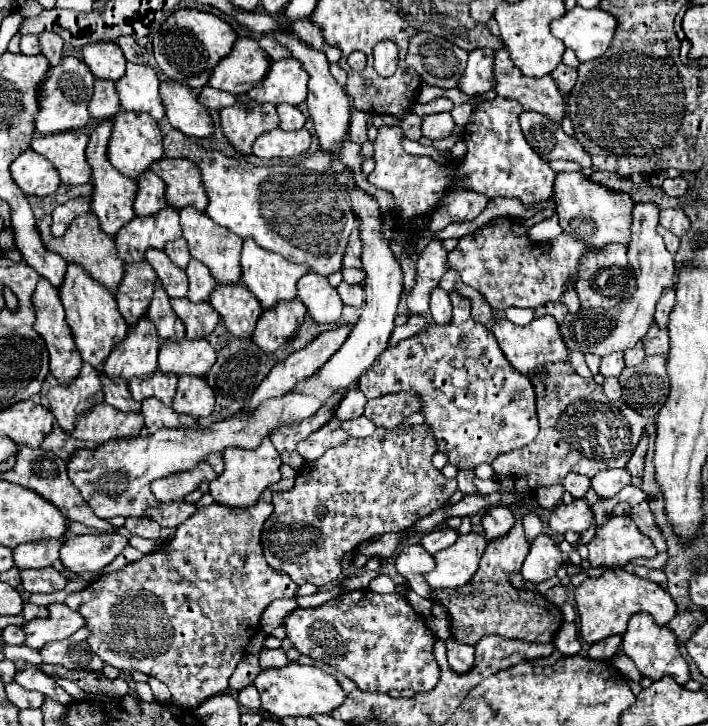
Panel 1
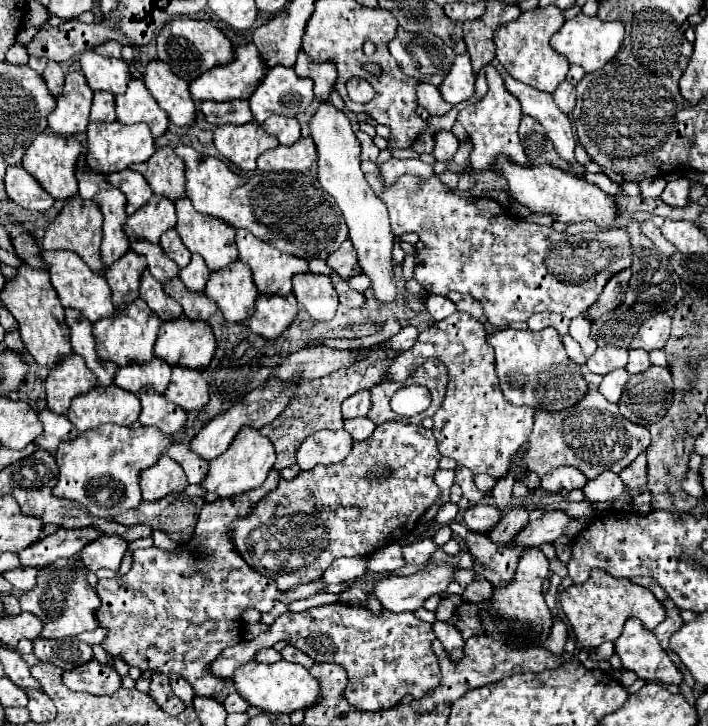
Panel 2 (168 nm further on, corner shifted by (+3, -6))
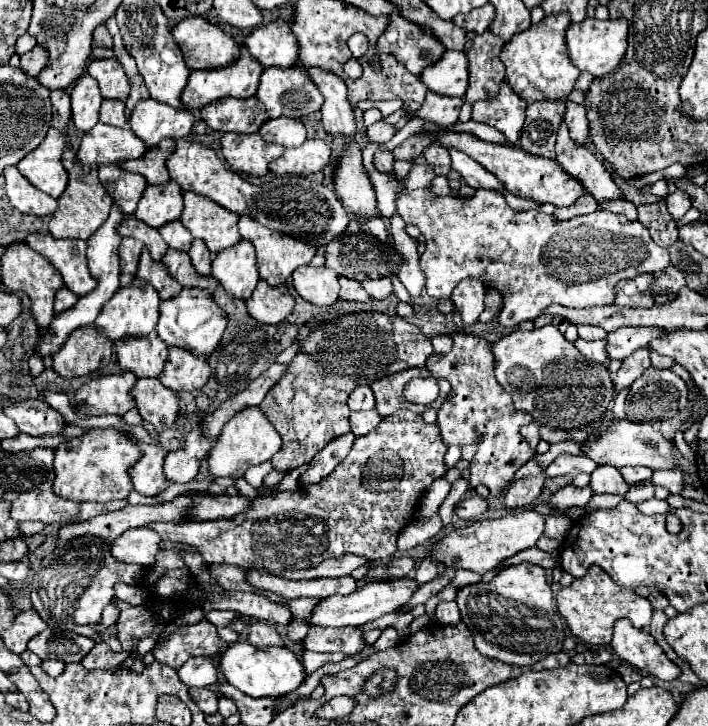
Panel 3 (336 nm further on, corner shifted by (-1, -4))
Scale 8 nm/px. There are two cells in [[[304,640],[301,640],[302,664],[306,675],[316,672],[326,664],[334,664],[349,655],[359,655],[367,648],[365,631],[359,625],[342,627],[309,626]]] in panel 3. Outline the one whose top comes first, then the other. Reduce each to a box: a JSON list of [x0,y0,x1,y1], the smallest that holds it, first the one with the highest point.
[[301,625,367,655],[302,648,347,675]]

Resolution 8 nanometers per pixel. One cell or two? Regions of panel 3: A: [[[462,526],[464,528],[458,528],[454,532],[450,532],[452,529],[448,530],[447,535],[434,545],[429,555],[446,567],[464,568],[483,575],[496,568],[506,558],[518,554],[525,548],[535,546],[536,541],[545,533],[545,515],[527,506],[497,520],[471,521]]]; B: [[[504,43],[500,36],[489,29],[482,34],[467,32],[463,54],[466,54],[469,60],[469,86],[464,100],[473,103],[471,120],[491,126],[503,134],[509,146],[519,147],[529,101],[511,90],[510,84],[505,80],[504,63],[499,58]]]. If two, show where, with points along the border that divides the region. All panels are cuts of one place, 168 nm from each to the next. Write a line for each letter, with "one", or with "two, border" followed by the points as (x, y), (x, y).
A: one
B: two, border (504, 80), (495, 87), (493, 94), (477, 99), (473, 103)

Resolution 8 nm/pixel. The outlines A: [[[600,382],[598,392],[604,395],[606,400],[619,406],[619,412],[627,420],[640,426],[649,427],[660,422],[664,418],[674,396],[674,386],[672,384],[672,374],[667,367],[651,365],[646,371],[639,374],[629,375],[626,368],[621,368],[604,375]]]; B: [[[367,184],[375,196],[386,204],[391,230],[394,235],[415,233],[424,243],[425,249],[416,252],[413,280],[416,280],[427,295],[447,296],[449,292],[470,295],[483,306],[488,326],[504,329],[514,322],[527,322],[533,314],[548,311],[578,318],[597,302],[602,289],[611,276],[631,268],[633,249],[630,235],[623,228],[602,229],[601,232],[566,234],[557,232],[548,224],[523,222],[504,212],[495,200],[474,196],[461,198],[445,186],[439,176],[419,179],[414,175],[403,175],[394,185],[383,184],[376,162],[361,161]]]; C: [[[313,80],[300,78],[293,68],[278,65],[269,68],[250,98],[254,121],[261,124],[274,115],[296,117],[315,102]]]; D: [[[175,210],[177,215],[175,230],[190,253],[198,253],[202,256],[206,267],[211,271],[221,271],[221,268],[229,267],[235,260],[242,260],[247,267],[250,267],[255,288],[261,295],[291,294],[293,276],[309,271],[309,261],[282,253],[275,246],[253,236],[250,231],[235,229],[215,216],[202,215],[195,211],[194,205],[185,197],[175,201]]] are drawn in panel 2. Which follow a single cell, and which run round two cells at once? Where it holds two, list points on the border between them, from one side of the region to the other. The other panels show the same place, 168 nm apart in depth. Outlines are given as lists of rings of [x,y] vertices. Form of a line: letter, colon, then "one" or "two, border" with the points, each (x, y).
A: two, border (629, 375), (623, 389), (617, 403)
B: one
C: one
D: two, border (236, 229), (234, 241), (239, 258)

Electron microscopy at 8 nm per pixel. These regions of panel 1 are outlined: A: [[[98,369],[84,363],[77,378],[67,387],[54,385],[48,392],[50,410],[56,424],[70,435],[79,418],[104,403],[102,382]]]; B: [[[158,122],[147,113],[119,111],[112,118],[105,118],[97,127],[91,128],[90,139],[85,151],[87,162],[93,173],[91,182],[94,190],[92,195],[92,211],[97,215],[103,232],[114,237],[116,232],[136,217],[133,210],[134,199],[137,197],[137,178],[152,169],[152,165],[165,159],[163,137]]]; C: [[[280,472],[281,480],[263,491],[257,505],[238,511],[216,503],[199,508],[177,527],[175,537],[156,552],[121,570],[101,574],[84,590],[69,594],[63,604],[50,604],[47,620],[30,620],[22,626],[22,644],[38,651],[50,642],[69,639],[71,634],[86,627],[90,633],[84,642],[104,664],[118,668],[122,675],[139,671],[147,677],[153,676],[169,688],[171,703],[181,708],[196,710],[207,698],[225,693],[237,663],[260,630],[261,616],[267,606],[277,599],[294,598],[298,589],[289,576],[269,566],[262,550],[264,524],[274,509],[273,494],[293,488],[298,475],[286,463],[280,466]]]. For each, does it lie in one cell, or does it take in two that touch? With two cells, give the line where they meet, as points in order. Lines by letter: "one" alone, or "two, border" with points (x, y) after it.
A: one
B: two, border (113, 117), (112, 131), (107, 146), (108, 160), (126, 177), (130, 177), (135, 181)
C: two, border (63, 603), (81, 616), (85, 626)

